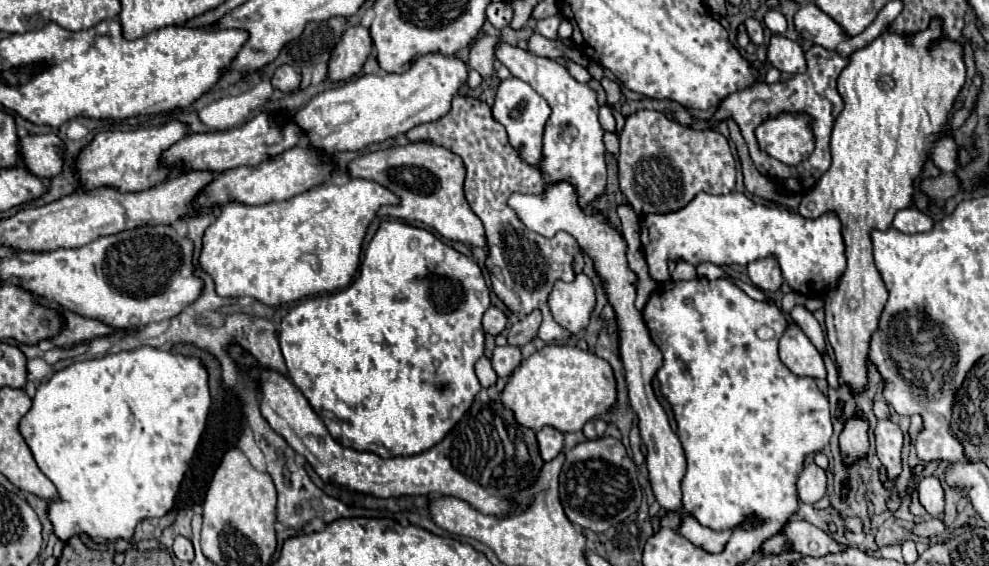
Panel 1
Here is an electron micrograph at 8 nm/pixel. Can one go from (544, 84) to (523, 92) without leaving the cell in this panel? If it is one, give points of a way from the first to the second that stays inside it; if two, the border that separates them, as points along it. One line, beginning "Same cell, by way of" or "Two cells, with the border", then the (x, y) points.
Two cells, with the border (512, 76), (530, 83), (535, 88), (535, 91), (547, 100), (552, 113), (549, 119), (547, 119), (545, 127)

